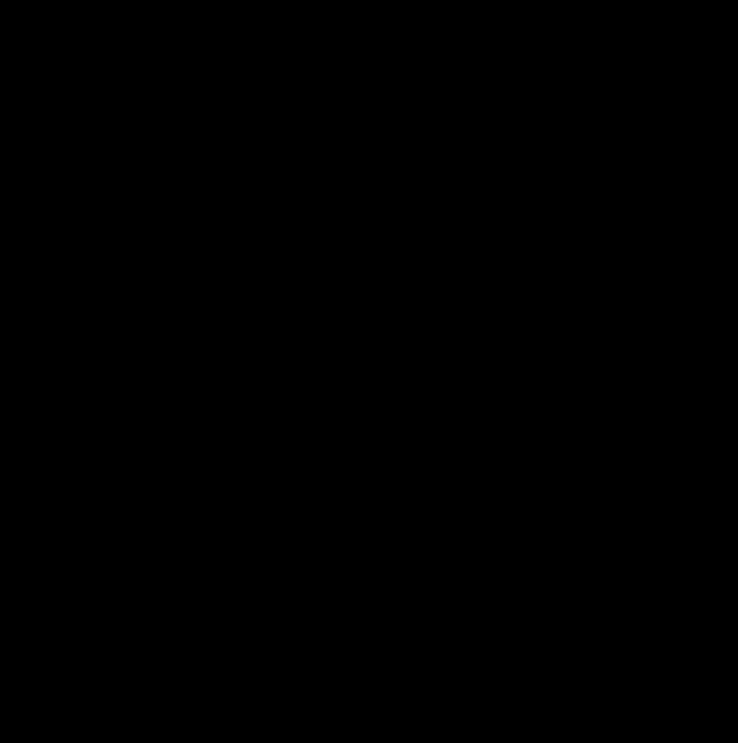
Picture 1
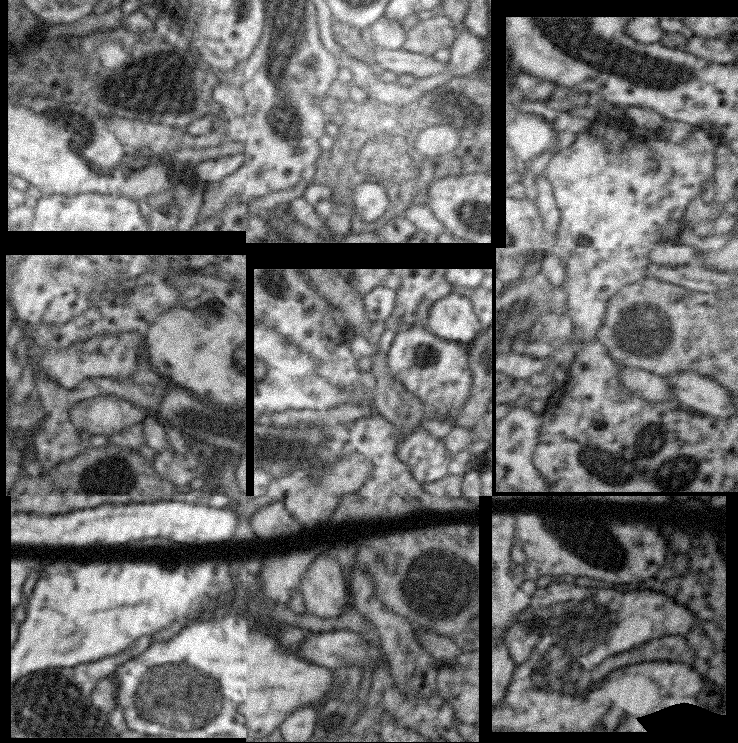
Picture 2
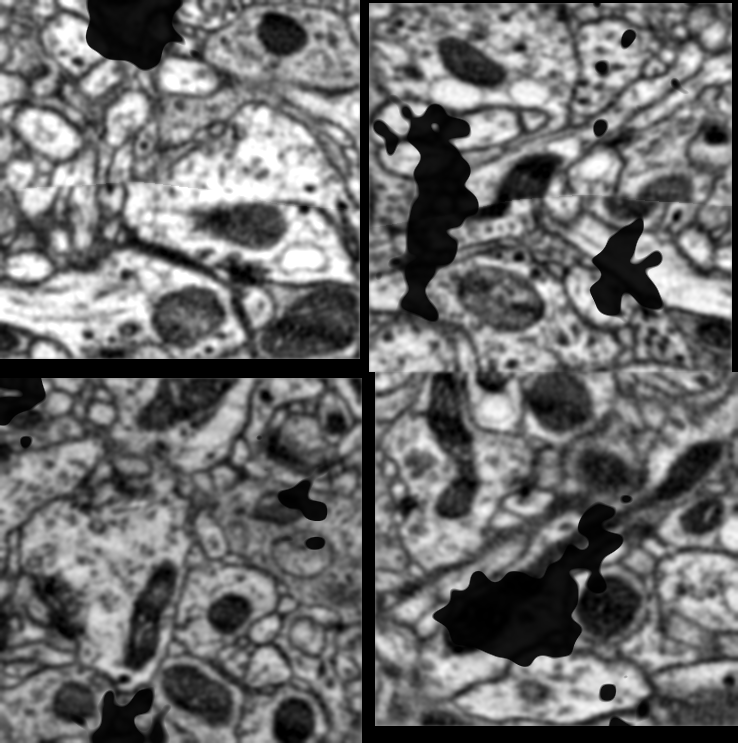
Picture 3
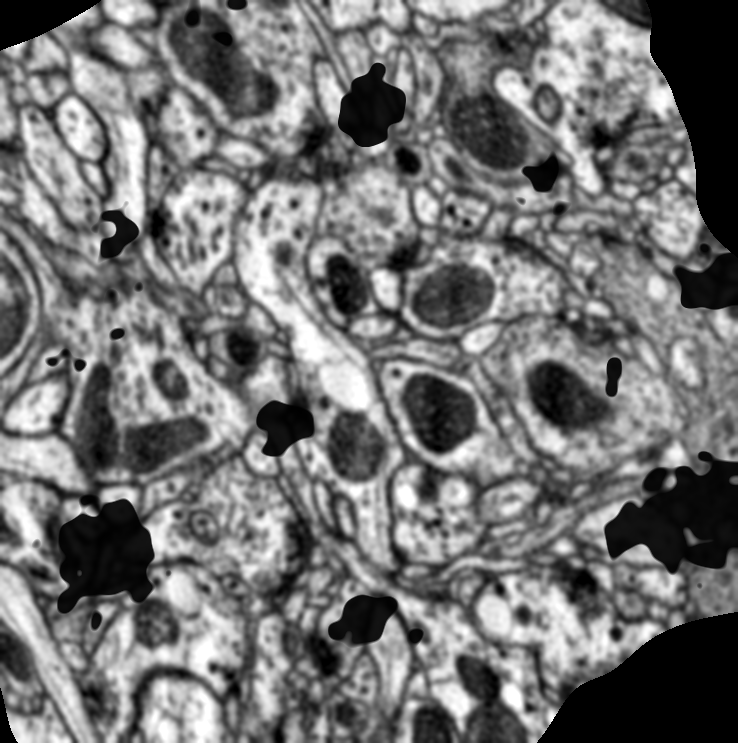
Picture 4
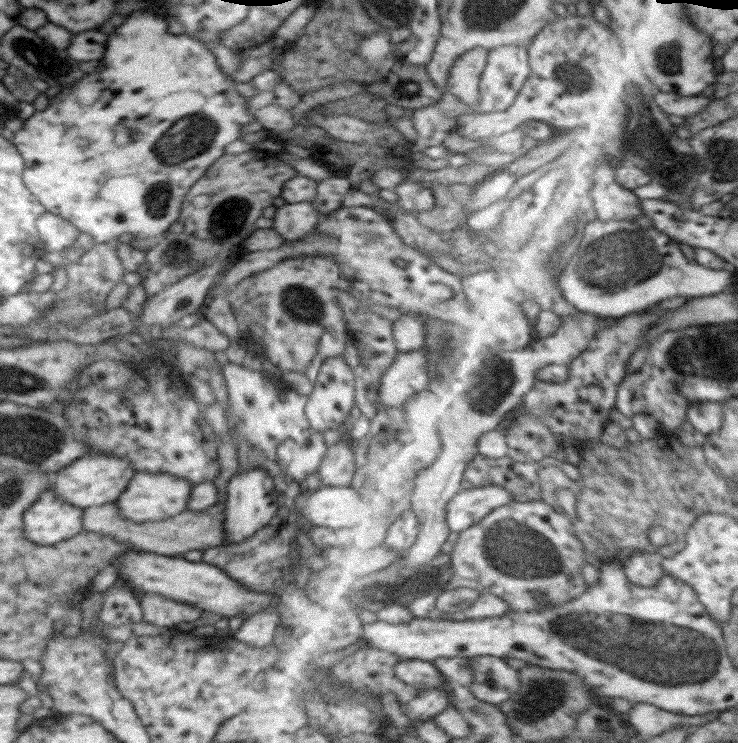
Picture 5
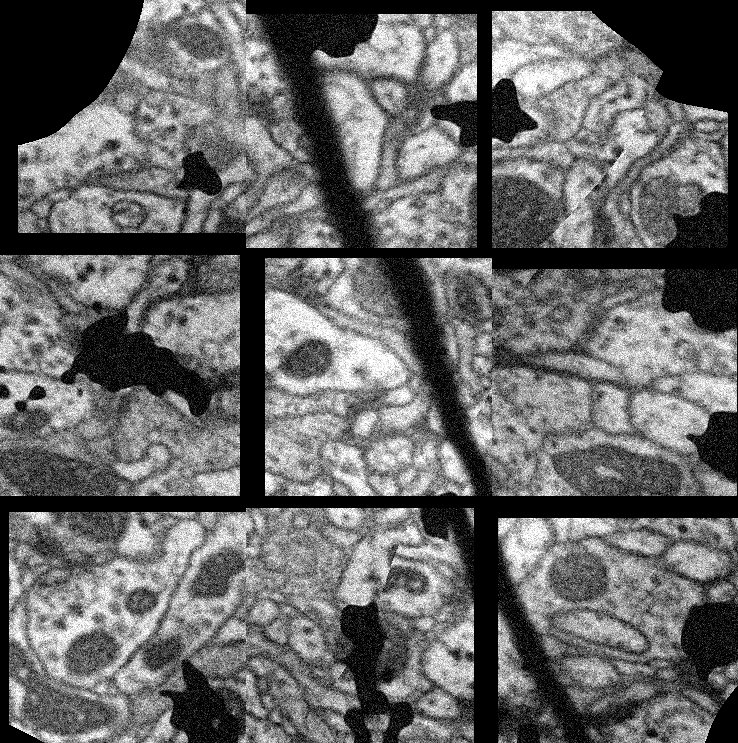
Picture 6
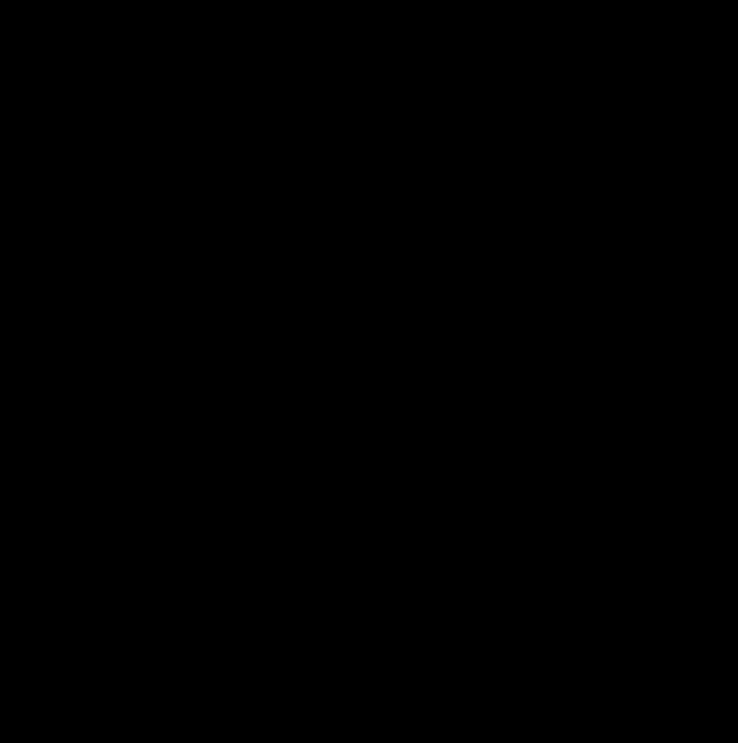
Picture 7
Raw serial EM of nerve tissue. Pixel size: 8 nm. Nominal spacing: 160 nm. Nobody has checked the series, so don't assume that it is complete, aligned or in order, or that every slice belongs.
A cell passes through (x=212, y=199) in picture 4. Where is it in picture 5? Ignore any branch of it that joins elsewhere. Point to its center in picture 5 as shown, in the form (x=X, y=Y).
(x=264, y=412)

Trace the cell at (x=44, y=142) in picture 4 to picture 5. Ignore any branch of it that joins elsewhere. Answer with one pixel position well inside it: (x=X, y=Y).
(x=47, y=523)

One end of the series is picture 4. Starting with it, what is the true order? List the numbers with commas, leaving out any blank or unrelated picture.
4, 6, 2, 3, 5

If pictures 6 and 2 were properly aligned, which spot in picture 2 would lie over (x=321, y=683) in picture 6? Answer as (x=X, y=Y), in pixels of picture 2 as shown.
(x=457, y=52)

